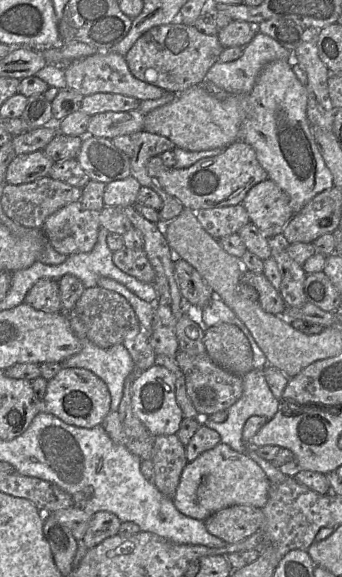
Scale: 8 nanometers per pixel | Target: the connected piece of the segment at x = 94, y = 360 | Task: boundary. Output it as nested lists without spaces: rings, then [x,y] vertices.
[[[87,338],[79,341],[80,351],[61,362],[62,367],[85,368],[98,376],[109,390],[110,411],[118,411],[124,383],[136,370],[131,355],[123,344],[101,348]]]

